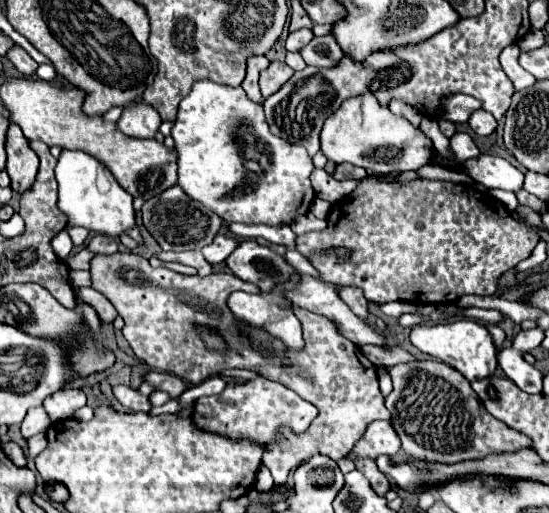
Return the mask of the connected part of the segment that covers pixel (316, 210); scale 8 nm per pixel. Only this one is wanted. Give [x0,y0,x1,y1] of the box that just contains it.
[311,198,329,220]

